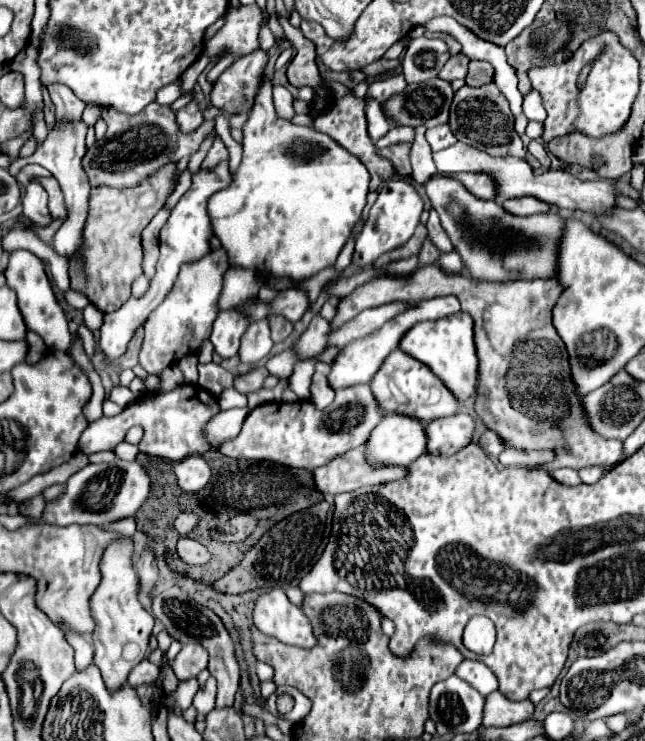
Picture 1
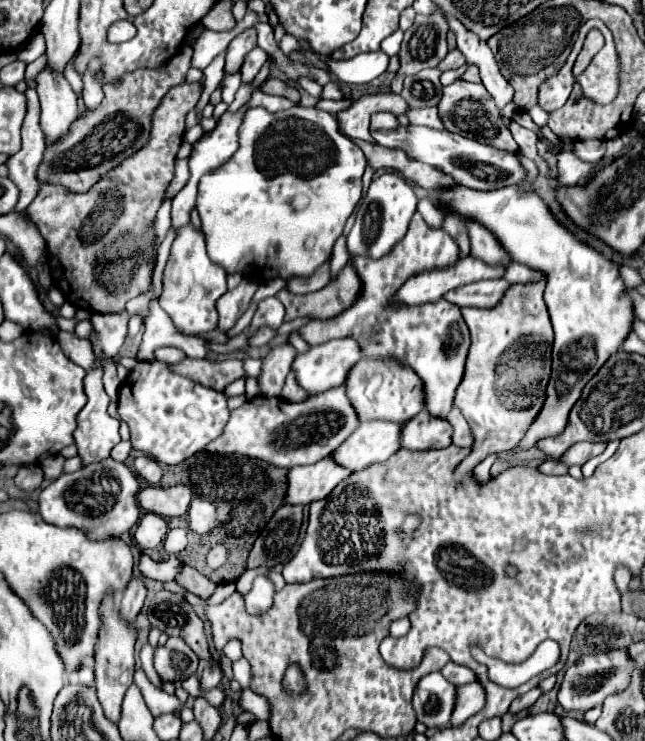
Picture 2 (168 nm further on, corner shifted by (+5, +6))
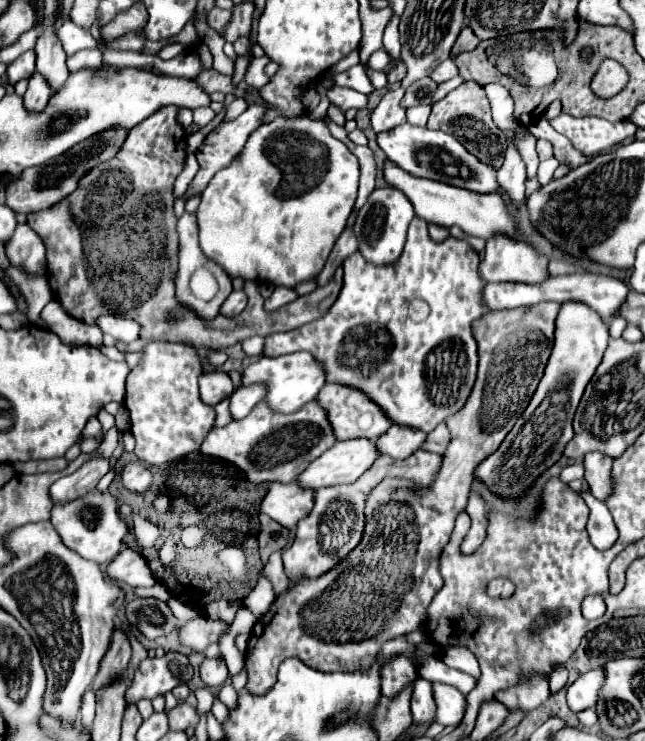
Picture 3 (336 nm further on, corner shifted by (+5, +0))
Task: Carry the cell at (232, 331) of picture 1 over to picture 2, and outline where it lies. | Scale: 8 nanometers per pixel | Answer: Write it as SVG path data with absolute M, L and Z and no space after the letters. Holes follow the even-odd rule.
M244 278L236 290L230 290L224 296L218 298L216 308L218 308L218 314L220 314L220 320L218 320L220 332L230 330L236 324L236 320L246 312L256 288L258 288L256 282Z

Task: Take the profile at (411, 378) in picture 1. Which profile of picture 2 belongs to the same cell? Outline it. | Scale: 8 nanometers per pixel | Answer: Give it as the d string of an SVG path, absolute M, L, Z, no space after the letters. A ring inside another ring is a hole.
M362 358L350 368L346 376L346 396L354 406L360 422L366 420L388 420L388 422L408 422L422 410L422 382L412 370L398 362L378 362Z

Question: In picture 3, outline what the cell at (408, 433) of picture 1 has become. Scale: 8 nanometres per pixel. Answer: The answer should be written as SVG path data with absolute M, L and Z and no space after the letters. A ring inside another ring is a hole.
M352 438L336 442L328 452L316 458L296 480L304 488L322 488L350 484L358 480L380 456L370 438Z

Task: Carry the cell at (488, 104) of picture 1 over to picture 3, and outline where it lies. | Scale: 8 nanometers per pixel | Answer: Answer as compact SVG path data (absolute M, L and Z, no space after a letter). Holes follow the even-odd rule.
M464 82L458 88L454 88L450 94L446 94L442 100L438 100L432 106L428 126L434 130L450 132L462 146L468 148L478 160L492 164L496 168L504 162L504 150L506 150L506 138L502 136L502 130L492 122L490 116L490 104L484 94L484 88L476 82Z

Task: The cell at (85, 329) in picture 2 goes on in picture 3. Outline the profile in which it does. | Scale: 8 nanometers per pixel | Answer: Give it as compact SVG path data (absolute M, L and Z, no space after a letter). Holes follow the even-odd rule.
M50 300L40 316L48 324L48 328L58 334L58 338L64 344L90 346L90 348L100 348L102 346L102 332L100 332L100 328L84 324L84 322L68 316L64 312L62 304L58 304L58 300Z

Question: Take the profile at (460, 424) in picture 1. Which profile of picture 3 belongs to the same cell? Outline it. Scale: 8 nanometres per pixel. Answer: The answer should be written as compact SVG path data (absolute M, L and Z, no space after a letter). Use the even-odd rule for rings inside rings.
M394 424L386 434L378 438L376 444L380 454L388 454L390 458L402 460L420 450L422 444L426 442L426 436L428 436L426 432L414 432L414 428Z

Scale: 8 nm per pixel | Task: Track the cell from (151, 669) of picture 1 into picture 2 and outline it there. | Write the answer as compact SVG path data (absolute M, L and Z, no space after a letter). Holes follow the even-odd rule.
M136 670L134 674L134 684L140 688L142 696L144 696L144 702L148 706L148 710L152 712L152 716L160 716L164 712L174 712L174 710L182 710L182 704L176 696L170 696L170 694L164 694L162 690L158 690L150 680L148 676L144 674L144 670Z

